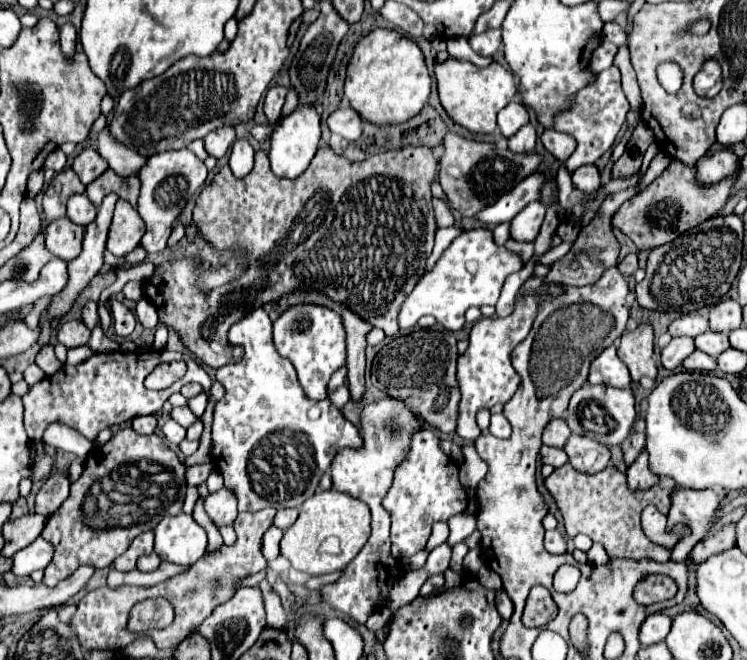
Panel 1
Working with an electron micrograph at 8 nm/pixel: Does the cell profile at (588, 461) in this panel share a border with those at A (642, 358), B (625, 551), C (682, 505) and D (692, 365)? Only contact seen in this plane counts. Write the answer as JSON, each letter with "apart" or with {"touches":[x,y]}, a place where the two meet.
{"A":"apart","B":{"touches":[587,473]},"C":"apart","D":"apart"}

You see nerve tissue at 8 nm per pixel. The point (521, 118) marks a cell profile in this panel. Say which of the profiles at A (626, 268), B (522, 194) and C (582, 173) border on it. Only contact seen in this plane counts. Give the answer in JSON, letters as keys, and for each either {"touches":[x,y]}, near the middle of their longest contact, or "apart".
{"A":"apart","B":"apart","C":"apart"}

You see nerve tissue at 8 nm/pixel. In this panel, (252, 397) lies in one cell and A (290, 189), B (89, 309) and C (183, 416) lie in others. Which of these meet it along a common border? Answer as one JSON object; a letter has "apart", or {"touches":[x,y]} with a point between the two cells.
{"A":{"touches":[238,321]},"B":"apart","C":"apart"}

